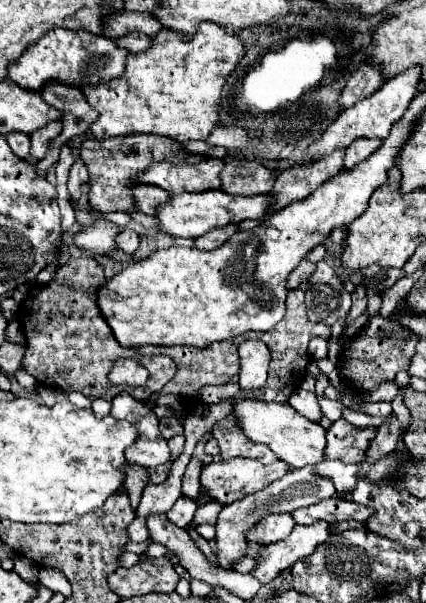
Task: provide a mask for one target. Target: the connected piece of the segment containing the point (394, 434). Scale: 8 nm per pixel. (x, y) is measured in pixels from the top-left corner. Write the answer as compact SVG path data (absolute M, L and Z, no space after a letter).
M392 415L390 423L378 427L378 437L372 441L372 445L366 453L366 459L362 461L362 469L368 469L370 461L376 461L378 457L384 457L386 453L392 453L396 449L398 435L400 435L400 421L396 419L396 415Z

